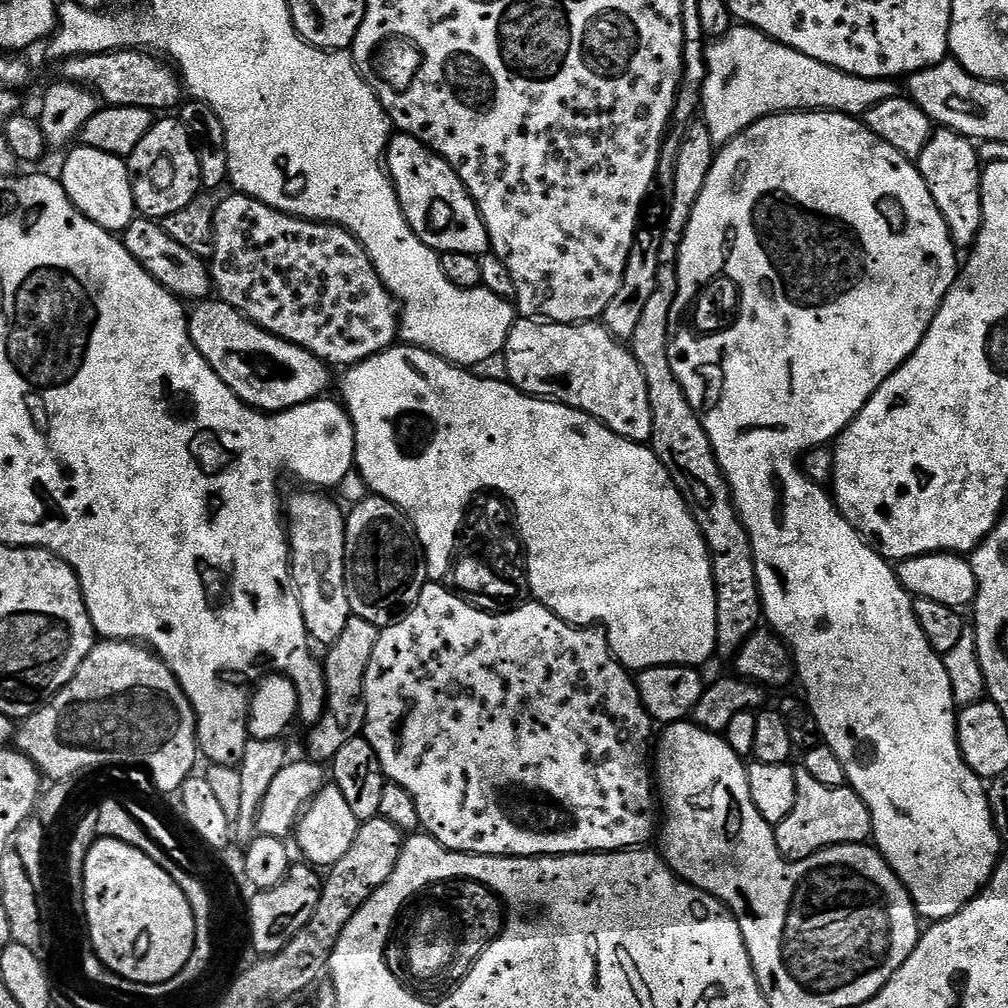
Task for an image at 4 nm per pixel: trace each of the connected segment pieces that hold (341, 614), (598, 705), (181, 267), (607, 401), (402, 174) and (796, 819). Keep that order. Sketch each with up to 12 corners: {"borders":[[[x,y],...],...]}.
{"borders":[[[331,495],[286,500],[292,585],[313,641],[342,638],[346,512]],[[440,582],[366,722],[472,856],[636,850],[654,721],[599,627]],[[155,219],[122,233],[126,250],[181,301],[213,295],[205,257]],[[603,323],[513,324],[527,396],[652,439],[646,382]],[[413,136],[386,171],[408,225],[441,254],[489,251],[452,164]],[[796,768],[794,810],[778,850],[805,860],[872,840],[866,802]]]}

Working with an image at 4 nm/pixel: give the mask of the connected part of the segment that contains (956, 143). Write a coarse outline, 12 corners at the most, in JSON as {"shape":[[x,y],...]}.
{"shape":[[937,127],[918,167],[957,249],[982,226],[977,145]]}

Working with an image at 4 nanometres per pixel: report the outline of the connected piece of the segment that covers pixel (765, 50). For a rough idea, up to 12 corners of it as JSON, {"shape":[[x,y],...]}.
{"shape":[[757,28],[704,54],[702,122],[729,144],[777,113],[863,117],[898,95]]}

